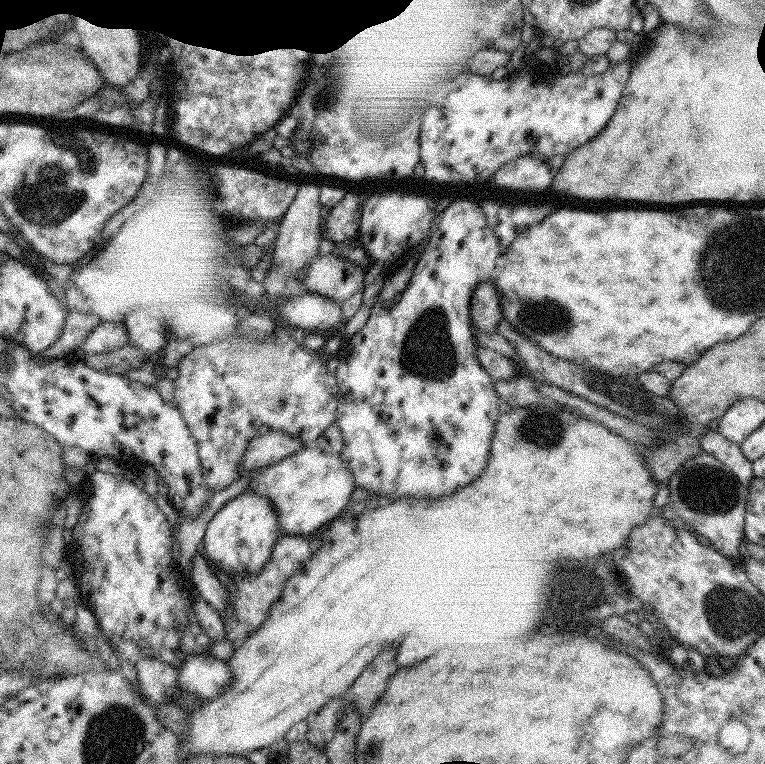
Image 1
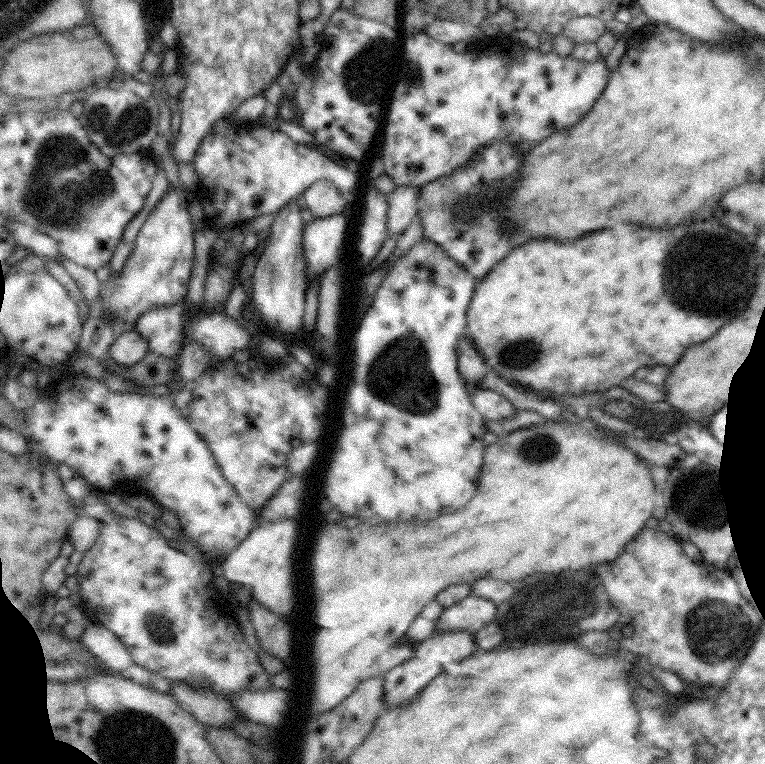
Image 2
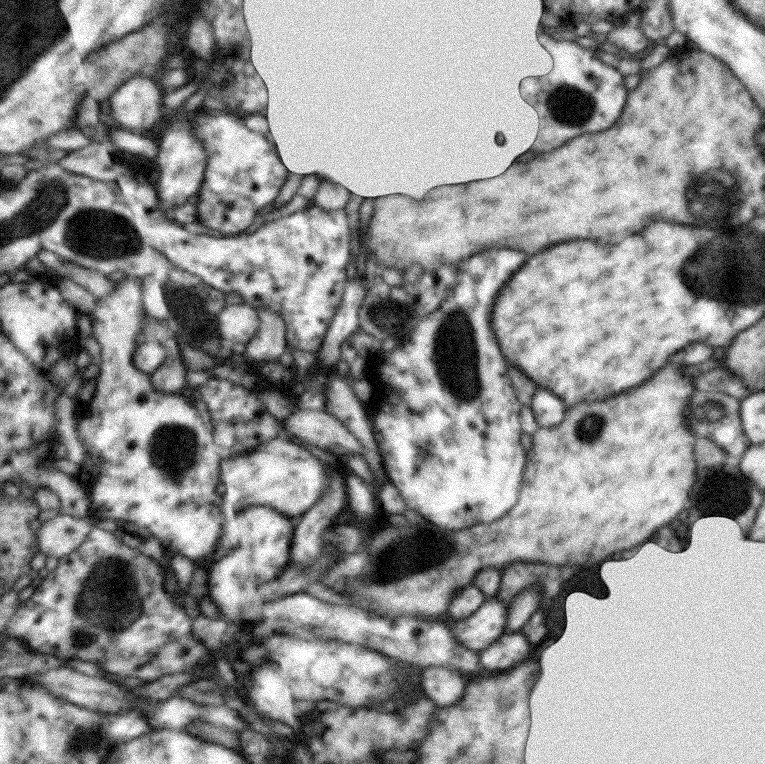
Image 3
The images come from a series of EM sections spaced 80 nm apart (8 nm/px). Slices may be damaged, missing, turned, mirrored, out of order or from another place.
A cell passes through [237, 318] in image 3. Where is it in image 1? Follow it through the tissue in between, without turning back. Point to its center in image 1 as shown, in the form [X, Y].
[206, 323]

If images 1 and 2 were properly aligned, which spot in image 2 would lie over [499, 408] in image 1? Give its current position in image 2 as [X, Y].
[483, 441]

